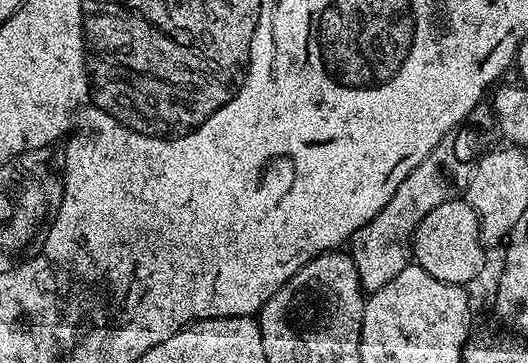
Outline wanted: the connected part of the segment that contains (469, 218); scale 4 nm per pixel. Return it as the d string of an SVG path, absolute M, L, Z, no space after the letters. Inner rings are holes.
M455 197L444 205L436 205L416 229L413 262L440 281L467 285L480 272L483 251L480 227L476 211L465 198Z

